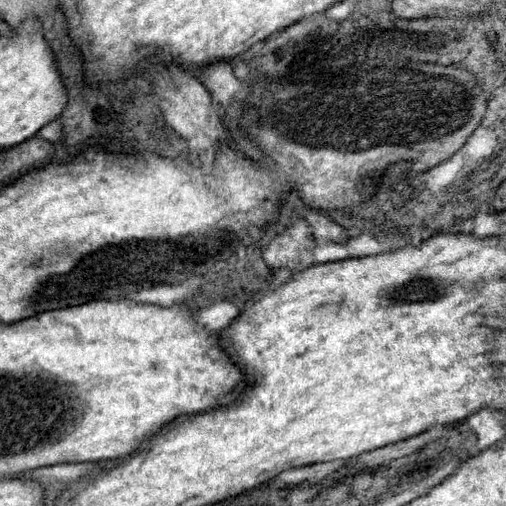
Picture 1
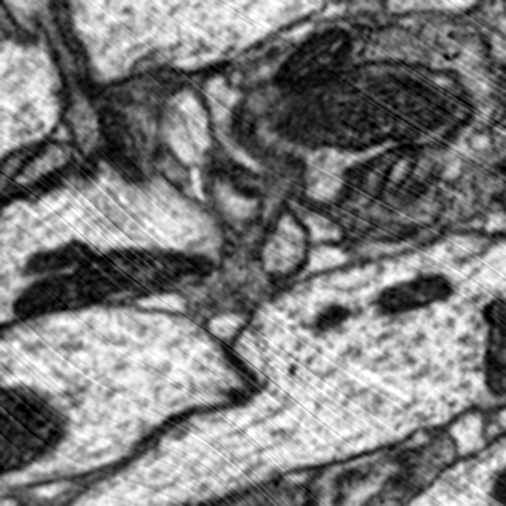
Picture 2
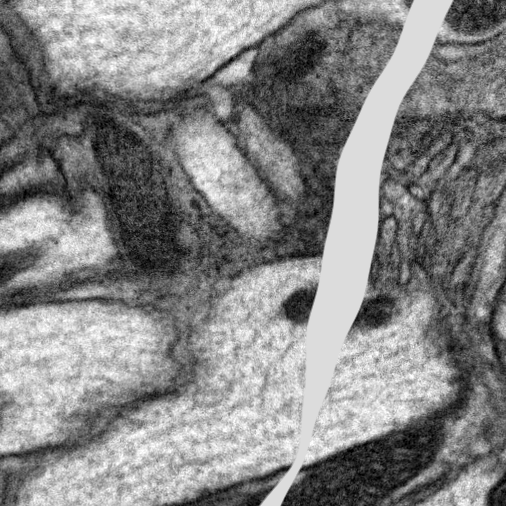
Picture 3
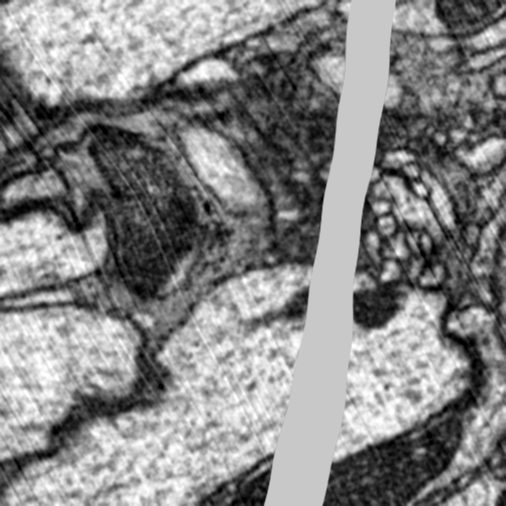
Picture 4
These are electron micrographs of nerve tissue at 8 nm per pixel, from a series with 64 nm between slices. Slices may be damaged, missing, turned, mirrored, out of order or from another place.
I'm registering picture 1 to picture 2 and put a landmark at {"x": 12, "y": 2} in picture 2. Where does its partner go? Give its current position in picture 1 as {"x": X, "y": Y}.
{"x": 8, "y": 8}

